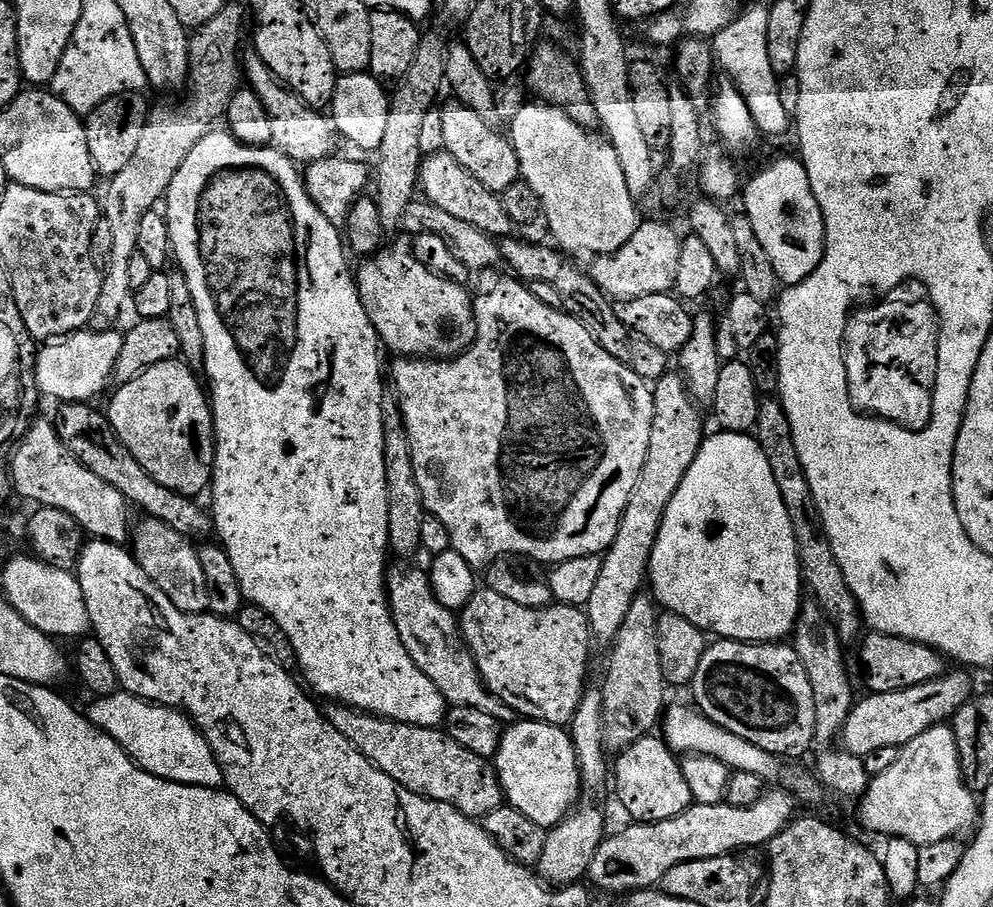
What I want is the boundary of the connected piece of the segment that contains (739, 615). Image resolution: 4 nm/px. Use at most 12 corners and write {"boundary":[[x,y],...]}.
{"boundary":[[709,435],[648,563],[657,605],[748,644],[804,578],[760,444]]}

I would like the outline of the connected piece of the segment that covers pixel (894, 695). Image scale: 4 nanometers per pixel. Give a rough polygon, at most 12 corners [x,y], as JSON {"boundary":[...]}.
{"boundary":[[964,670],[857,699],[842,733],[863,758],[901,749],[974,696]]}

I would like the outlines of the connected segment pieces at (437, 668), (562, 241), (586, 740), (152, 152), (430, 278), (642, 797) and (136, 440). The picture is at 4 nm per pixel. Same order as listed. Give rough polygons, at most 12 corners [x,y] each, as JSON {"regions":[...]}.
{"regions":[[[425,569],[388,573],[392,621],[414,666],[449,705],[501,722],[485,686]],[[524,104],[521,177],[568,254],[613,256],[642,223],[622,162],[563,108]],[[585,691],[570,725],[582,795],[547,829],[538,865],[552,886],[581,883],[606,835],[610,788],[604,694]],[[246,12],[191,33],[181,104],[156,104],[107,181],[112,248],[91,331],[129,307],[142,218],[242,84]],[[407,239],[355,269],[381,345],[451,360],[476,340],[473,297]],[[655,735],[615,757],[614,792],[642,824],[692,807],[677,753]],[[183,359],[115,390],[108,421],[154,482],[193,498],[212,405]]]}

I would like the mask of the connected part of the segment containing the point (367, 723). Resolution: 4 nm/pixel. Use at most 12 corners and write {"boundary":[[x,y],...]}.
{"boundary":[[329,703],[328,722],[407,792],[482,818],[492,760],[440,728]]}

